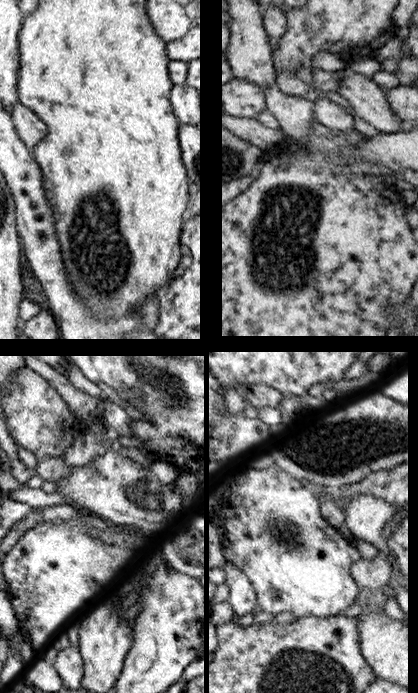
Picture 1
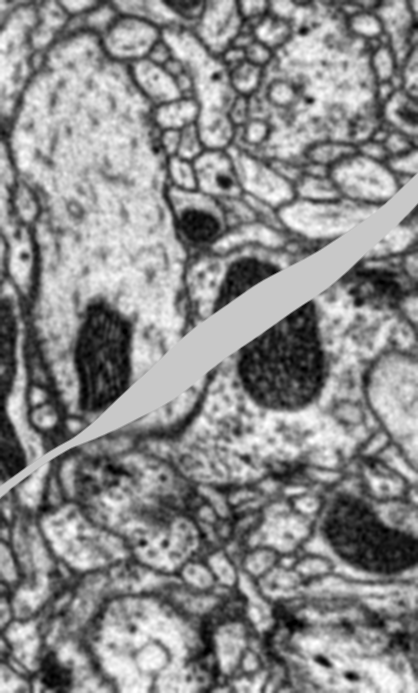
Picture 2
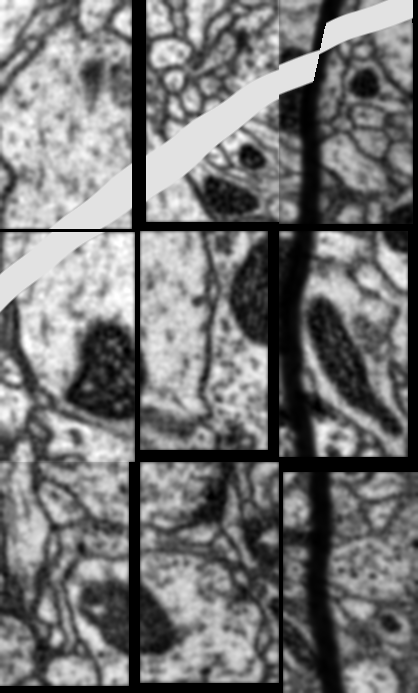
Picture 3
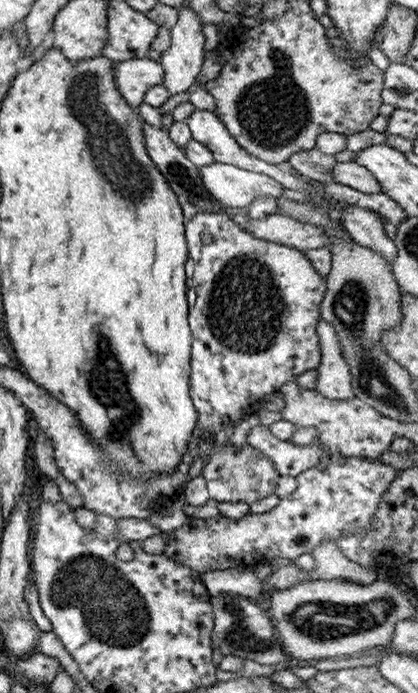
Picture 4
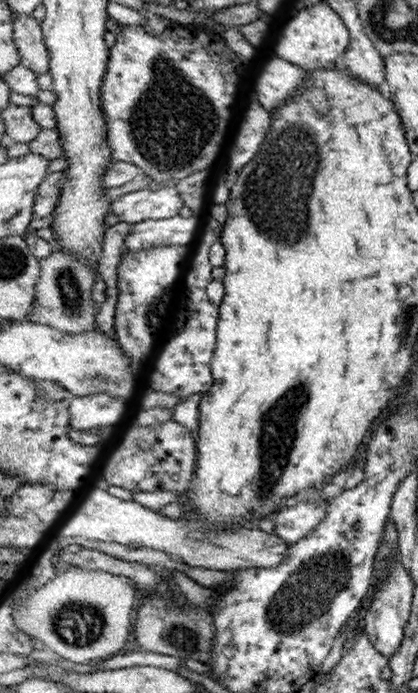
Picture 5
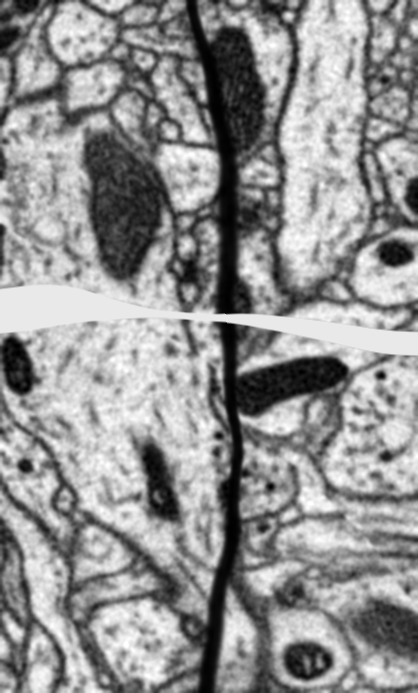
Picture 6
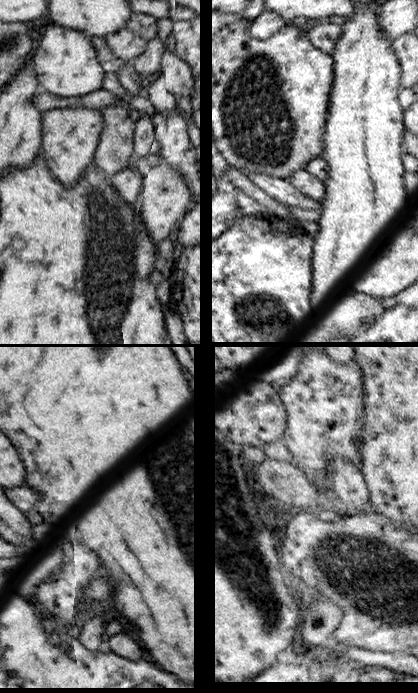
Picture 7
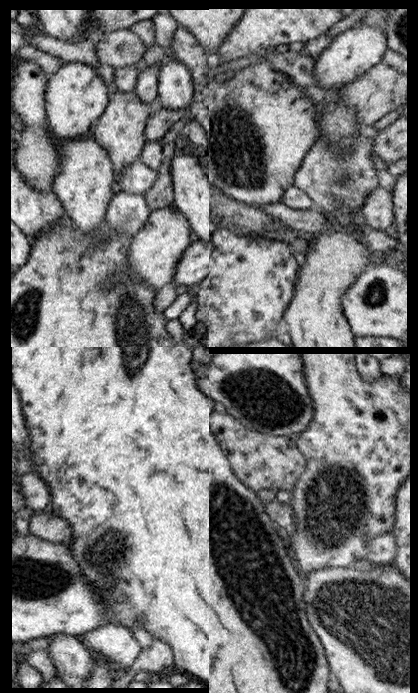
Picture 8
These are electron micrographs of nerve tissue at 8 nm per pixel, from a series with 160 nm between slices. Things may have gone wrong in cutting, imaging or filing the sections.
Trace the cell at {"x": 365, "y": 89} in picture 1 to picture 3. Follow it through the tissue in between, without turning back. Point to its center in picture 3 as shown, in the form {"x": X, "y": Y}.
{"x": 367, "y": 177}

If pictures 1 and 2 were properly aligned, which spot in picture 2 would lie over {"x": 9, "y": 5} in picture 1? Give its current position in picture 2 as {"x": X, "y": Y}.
{"x": 7, "y": 64}

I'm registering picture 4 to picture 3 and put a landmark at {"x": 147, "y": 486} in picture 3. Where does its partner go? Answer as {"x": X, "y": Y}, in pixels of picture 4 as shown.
{"x": 121, "y": 481}

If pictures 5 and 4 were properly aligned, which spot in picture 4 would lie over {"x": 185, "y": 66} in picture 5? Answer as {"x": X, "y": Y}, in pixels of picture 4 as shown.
{"x": 247, "y": 57}

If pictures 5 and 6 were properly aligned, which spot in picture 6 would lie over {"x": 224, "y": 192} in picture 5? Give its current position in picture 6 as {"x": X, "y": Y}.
{"x": 182, "y": 188}

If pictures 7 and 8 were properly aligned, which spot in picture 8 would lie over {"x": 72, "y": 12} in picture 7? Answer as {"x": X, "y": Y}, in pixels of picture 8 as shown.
{"x": 79, "y": 36}

